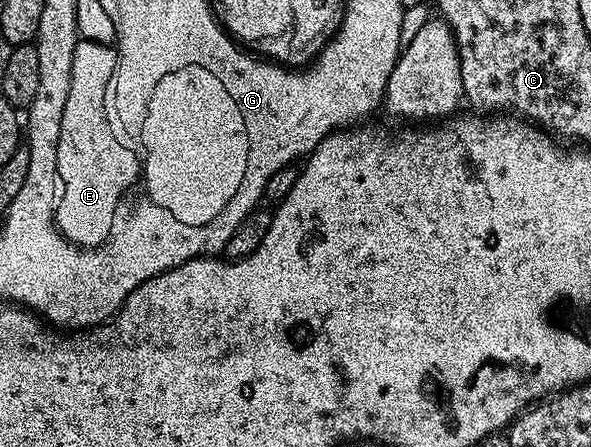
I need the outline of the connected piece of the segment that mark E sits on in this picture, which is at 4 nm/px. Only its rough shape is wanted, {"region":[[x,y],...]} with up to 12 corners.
{"region":[[80,39],[56,228],[102,247],[142,163],[107,121],[117,48]]}

